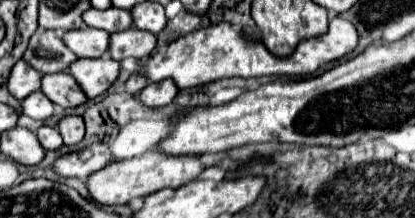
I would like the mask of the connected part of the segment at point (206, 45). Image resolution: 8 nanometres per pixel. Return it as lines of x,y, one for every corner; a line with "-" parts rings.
333,17
327,33
299,41
295,51
289,57
275,57
265,49
261,41
245,37
243,31
233,29
231,23
213,23
199,27
177,41
173,41
165,51
153,53
147,61
141,61
141,75
147,75
149,81
173,79
179,89
199,87
225,77
267,77
267,75
313,75
321,65
341,59
357,47
359,35
353,23

